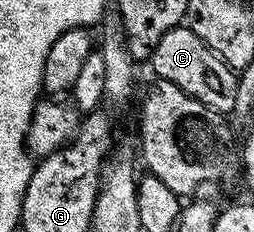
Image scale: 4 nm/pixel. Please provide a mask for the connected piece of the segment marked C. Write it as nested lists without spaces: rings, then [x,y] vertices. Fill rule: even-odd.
[[[184,27],[167,31],[167,35],[159,39],[159,47],[155,47],[151,64],[160,80],[175,83],[179,91],[199,99],[199,103],[211,107],[216,113],[232,114],[238,74],[227,67],[227,63],[223,63],[223,59],[219,59],[219,55],[215,55],[215,51],[211,51],[211,47],[207,47],[207,43],[195,35],[195,31]]]

